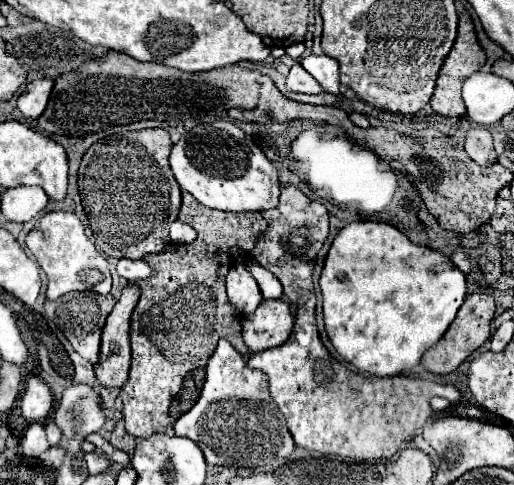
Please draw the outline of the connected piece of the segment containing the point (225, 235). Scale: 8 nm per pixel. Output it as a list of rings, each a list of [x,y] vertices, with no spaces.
[[[182,192],[182,208],[180,208],[178,220],[196,228],[198,238],[192,244],[184,244],[184,246],[168,244],[160,254],[144,256],[144,260],[152,266],[152,276],[148,280],[138,282],[144,292],[142,292],[142,298],[140,298],[140,302],[132,314],[130,378],[122,386],[122,390],[116,398],[116,406],[124,414],[126,430],[128,430],[128,434],[132,434],[136,438],[148,438],[156,432],[162,432],[162,434],[170,437],[175,435],[172,429],[172,419],[169,415],[170,402],[180,392],[184,376],[196,368],[202,368],[208,362],[208,358],[216,350],[216,344],[220,338],[228,338],[230,344],[240,354],[250,352],[242,340],[242,324],[240,324],[242,314],[236,312],[236,306],[232,306],[228,302],[224,278],[232,266],[230,248],[236,246],[236,248],[242,248],[246,252],[250,248],[254,248],[252,244],[268,228],[268,222],[260,216],[260,212],[234,214],[234,212],[220,212],[220,210],[206,208],[200,202],[196,202],[194,196],[188,192]]]

